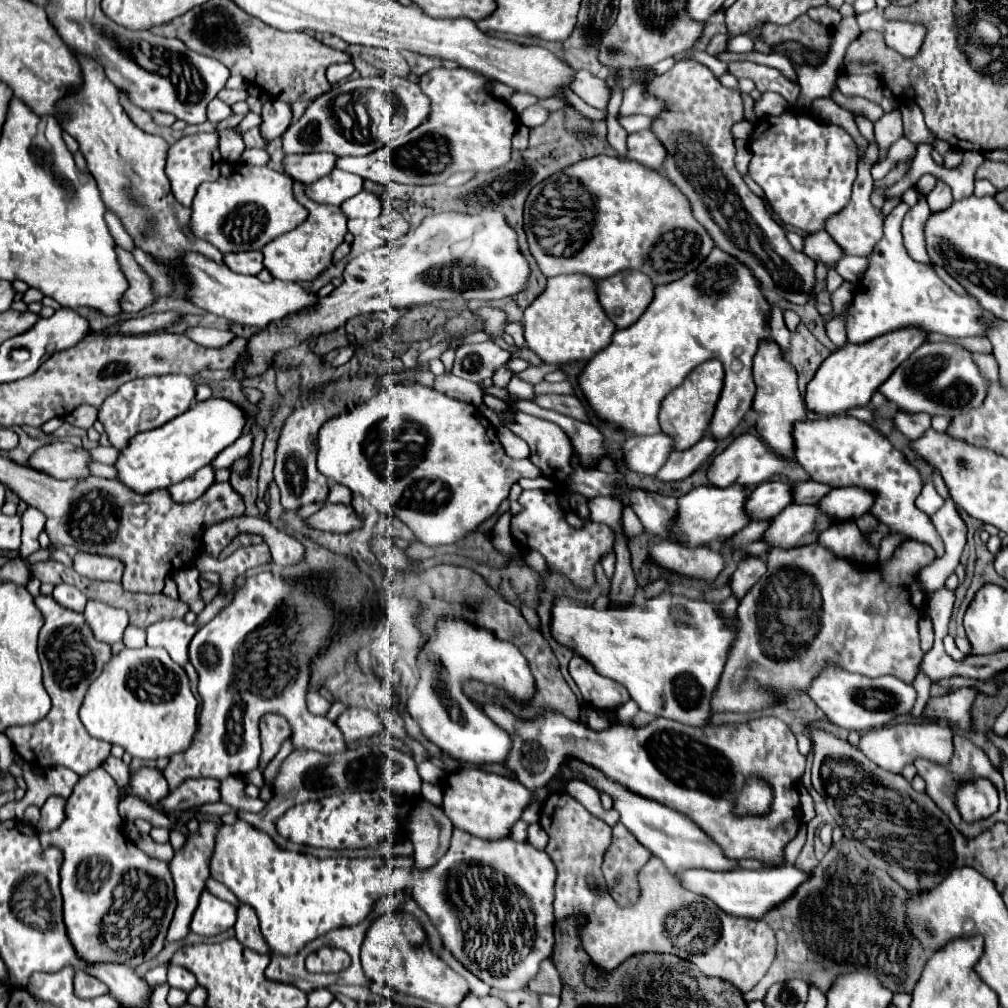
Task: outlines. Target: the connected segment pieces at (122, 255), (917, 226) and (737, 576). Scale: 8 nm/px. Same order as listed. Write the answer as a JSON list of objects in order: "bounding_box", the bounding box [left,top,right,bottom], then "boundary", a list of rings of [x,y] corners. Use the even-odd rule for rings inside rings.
[{"bounding_box":[116,246,156,312],"boundary":[[[116,246],[116,254],[118,254],[122,274],[128,280],[128,290],[120,300],[120,308],[124,312],[140,312],[144,306],[152,304],[156,298],[150,290],[150,280],[148,276],[144,276],[142,268],[138,268],[134,256],[128,250],[124,250],[122,246]]]},{"bounding_box":[902,194,930,262],"boundary":[[[920,194],[918,204],[914,208],[910,208],[910,212],[904,216],[902,222],[902,234],[904,234],[904,246],[910,254],[910,258],[918,260],[918,262],[928,262],[928,254],[926,254],[926,246],[924,246],[924,220],[930,214],[930,206],[926,202],[926,196]]]},{"bounding_box":[730,556,766,600],"boundary":[[[750,556],[746,560],[742,560],[738,564],[738,570],[734,572],[732,576],[732,582],[730,582],[730,588],[732,588],[732,594],[742,600],[746,596],[746,592],[760,580],[760,576],[766,572],[766,564],[762,558],[756,558],[756,556]]]}]

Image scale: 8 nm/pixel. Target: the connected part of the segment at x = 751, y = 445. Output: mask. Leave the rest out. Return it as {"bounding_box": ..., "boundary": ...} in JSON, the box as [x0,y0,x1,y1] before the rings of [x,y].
{"bounding_box":[708,434,808,486],"boundary":[[[740,434],[732,440],[732,444],[722,450],[710,464],[708,468],[708,478],[714,486],[732,486],[732,484],[744,484],[744,486],[756,486],[768,478],[772,478],[774,474],[786,474],[792,482],[798,482],[798,480],[808,480],[806,472],[794,464],[794,462],[786,462],[784,458],[772,454],[768,450],[768,446],[754,434]]]}

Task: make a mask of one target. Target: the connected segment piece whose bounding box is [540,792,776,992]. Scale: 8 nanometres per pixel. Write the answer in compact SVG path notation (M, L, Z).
M552 792L548 796L542 804L540 826L550 838L546 854L558 868L554 916L558 922L570 916L584 918L580 942L602 972L616 970L636 954L668 952L694 962L706 976L728 980L740 992L748 992L770 968L776 952L776 938L766 922L728 916L708 898L684 890L676 876L656 856L636 874L640 898L634 904L620 908L608 894L600 872L612 828L590 814L568 792Z

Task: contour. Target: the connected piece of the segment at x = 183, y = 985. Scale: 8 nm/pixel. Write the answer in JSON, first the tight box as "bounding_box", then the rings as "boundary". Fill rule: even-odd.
{"bounding_box":[168,964,198,992],"boundary":[[[170,964],[170,966],[168,966],[168,984],[174,986],[174,988],[180,988],[180,990],[190,992],[198,982],[196,982],[196,978],[192,976],[192,972],[188,972],[186,968]]]}

